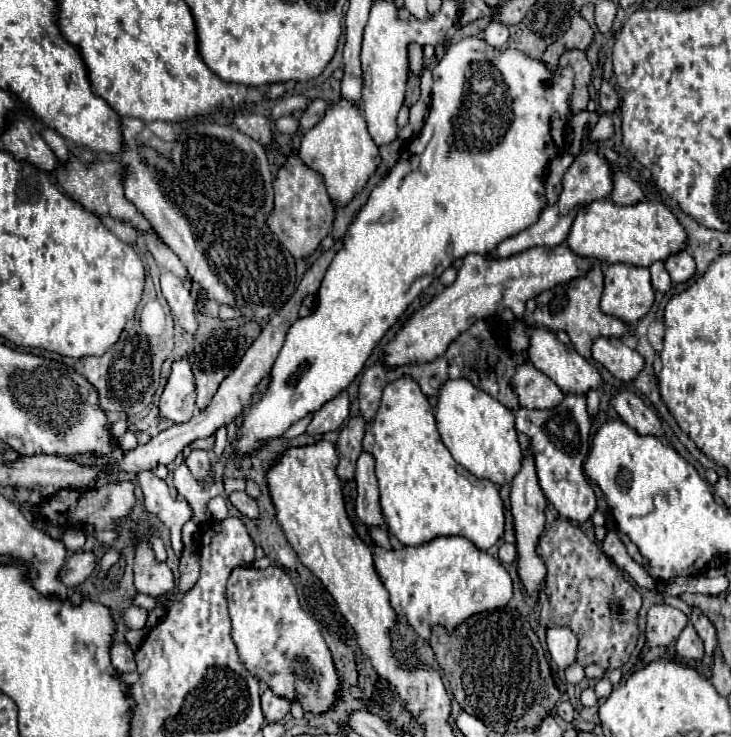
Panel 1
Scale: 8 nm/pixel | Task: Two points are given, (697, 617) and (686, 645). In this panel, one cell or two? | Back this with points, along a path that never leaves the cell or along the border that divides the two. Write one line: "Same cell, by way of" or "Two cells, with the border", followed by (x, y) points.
Two cells, with the border (690, 618), (692, 620), (692, 623), (694, 624), (694, 627), (696, 628), (696, 633), (698, 633), (700, 639), (703, 641), (706, 659)

